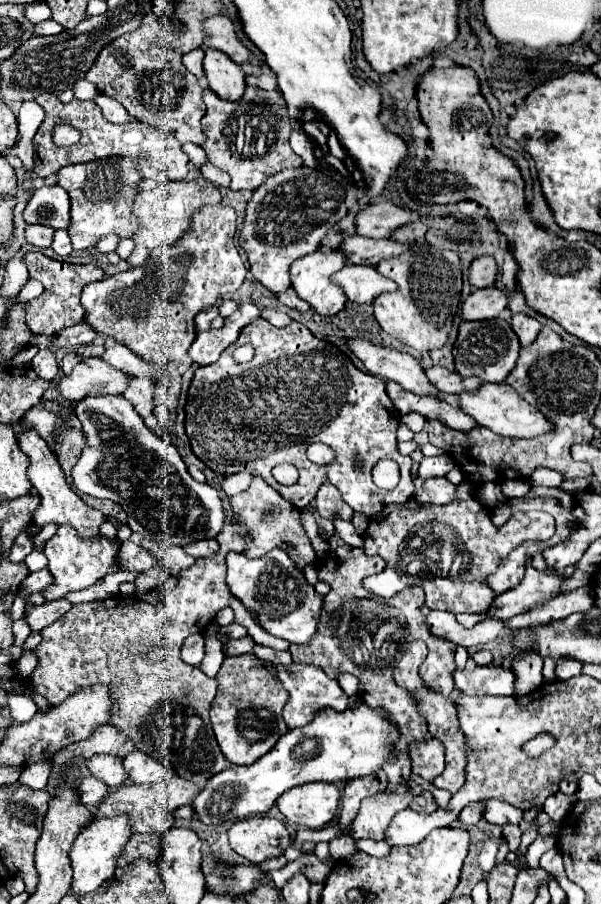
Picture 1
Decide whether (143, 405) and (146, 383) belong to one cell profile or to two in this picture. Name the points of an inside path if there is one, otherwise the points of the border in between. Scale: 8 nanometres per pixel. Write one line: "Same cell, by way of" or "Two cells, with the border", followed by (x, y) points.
Same cell, by way of (147, 394)

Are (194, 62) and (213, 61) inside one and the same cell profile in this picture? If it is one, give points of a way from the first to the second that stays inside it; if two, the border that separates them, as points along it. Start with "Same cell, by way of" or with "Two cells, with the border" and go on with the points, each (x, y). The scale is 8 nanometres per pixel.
Two cells, with the border (205, 51), (205, 56), (202, 60), (202, 66), (204, 69), (204, 74), (207, 78), (206, 86)

